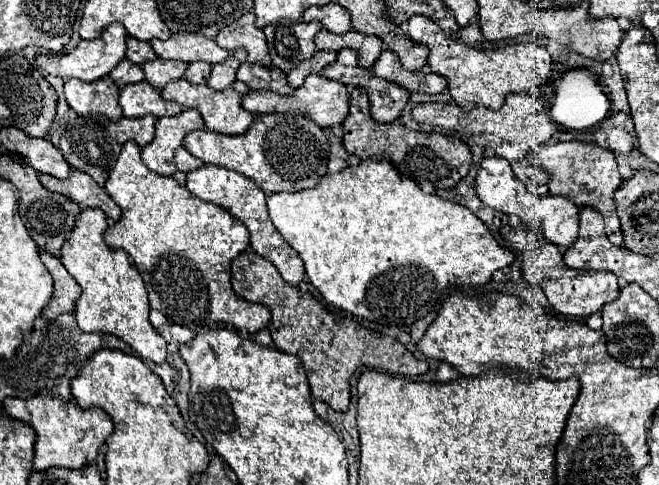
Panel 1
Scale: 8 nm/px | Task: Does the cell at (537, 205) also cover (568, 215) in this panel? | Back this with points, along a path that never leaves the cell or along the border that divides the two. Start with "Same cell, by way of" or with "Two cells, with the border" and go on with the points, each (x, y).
Same cell, by way of (555, 217)

